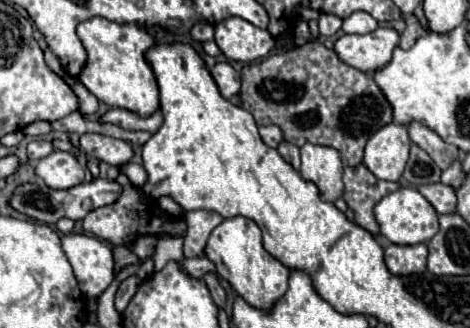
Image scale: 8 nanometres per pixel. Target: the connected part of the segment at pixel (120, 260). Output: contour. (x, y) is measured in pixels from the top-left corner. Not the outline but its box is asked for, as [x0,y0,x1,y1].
[113,247,137,273]

